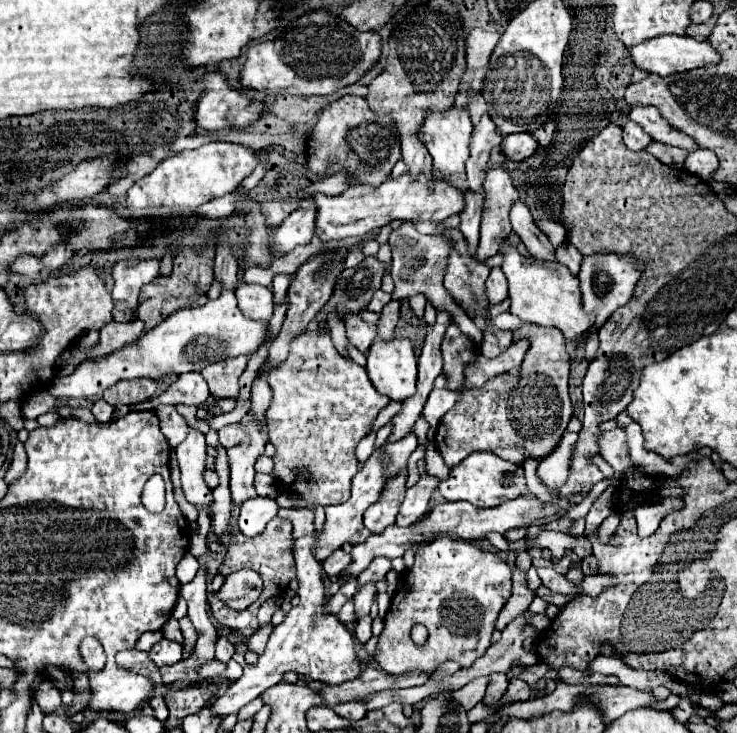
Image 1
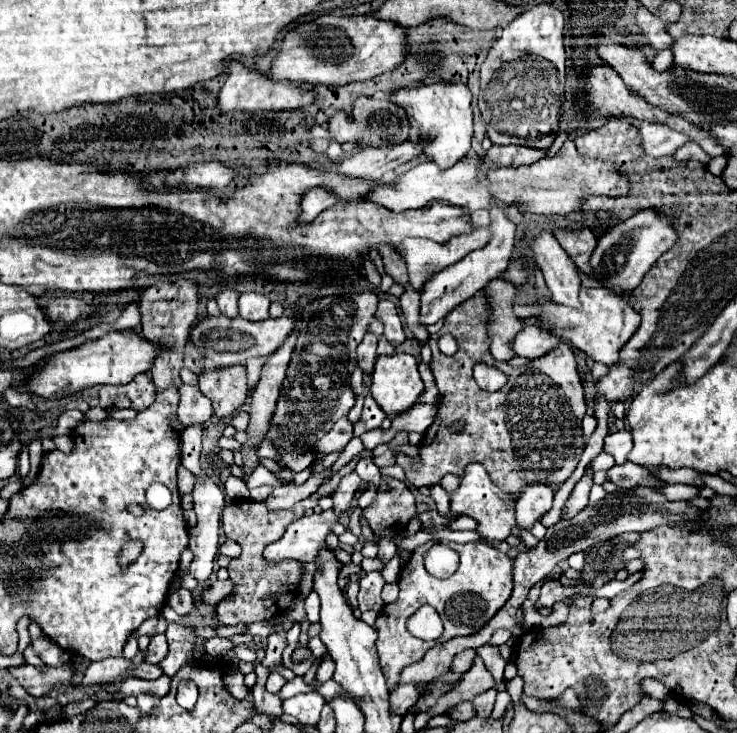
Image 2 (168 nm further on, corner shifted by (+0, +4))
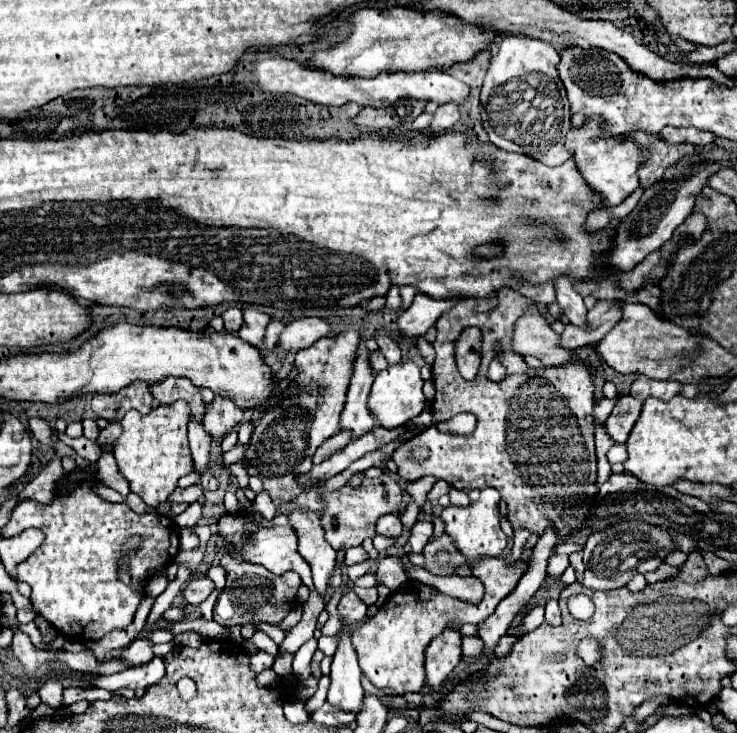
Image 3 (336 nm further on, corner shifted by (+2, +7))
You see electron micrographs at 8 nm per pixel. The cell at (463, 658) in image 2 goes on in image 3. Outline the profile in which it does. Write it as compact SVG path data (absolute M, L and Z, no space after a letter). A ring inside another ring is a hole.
M463 636L463 656L479 656L483 650L483 640L479 636Z

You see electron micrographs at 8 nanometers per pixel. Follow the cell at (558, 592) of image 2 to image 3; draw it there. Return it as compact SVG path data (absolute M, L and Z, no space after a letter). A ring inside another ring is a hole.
M623 520L607 526L601 532L589 536L585 544L585 576L583 586L591 590L615 590L627 586L635 574L655 572L667 558L667 554L679 550L673 544L671 534L663 526L653 526L641 520Z

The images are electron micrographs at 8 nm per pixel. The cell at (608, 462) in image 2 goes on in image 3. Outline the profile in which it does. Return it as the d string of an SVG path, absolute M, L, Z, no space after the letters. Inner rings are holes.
M613 444L609 454L607 454L609 462L611 464L617 464L617 462L625 462L627 460L627 446L625 444Z

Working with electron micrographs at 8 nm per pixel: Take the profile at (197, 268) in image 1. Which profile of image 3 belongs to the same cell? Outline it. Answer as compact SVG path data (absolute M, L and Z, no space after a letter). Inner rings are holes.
M167 378L165 382L153 384L149 390L151 390L153 398L163 406L173 404L179 398L187 400L191 404L191 414L195 416L197 422L201 422L207 412L207 404L203 402L199 388L195 388L191 382L187 382L187 378Z

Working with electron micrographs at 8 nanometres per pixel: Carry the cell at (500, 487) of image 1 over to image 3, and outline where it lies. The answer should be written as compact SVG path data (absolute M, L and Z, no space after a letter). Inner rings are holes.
M493 488L481 490L481 498L467 508L445 508L441 520L445 524L445 534L453 540L455 548L465 556L465 560L469 560L469 564L475 564L483 558L497 558L507 546L507 536L499 528L499 492Z

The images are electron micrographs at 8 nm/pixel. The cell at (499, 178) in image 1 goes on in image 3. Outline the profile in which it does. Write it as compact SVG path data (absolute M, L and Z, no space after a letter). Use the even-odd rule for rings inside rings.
M417 294L411 308L407 312L403 312L397 320L399 334L409 336L409 338L423 336L437 322L439 314L443 314L457 302L459 302L457 298L447 300L447 302L435 302L433 298L427 298L425 294Z

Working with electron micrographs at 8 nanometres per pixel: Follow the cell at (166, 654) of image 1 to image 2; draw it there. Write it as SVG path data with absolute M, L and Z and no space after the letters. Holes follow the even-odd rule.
M153 635L151 637L151 643L149 643L149 651L147 651L147 657L145 657L145 661L149 661L149 663L159 663L159 661L163 661L165 659L165 655L167 655L167 639L165 639L165 635Z

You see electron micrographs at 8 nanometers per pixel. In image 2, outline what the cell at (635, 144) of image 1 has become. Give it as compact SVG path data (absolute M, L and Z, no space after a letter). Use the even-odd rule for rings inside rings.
M641 121L639 127L639 137L641 137L641 147L647 155L651 157L663 157L663 155L673 155L683 143L689 141L689 137L669 129L667 125L661 123L649 123Z

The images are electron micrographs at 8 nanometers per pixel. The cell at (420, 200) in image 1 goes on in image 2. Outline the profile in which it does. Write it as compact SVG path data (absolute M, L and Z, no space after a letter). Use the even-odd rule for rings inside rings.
M565 141L561 151L551 159L541 159L533 165L521 167L489 169L487 175L479 169L479 165L467 161L459 161L451 169L439 169L439 165L433 161L421 161L407 173L395 177L393 183L373 187L363 201L377 203L395 213L421 209L433 201L477 211L489 207L489 197L497 197L497 201L509 201L509 205L519 203L521 211L537 215L567 215L575 209L581 209L581 201L589 195L627 195L627 185L627 179L613 163L585 159L577 153L573 141Z

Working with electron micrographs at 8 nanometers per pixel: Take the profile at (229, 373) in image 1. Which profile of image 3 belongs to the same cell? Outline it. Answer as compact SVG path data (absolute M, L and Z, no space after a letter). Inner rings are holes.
M215 396L215 402L209 404L209 408L207 408L207 414L203 418L203 426L211 438L221 440L233 428L239 426L241 418L243 418L243 412L231 400Z

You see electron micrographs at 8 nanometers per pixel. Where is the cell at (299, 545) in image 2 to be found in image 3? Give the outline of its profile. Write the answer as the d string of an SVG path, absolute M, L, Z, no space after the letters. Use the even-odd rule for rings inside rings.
M263 526L263 528L255 528L253 534L249 534L249 538L243 540L243 548L237 550L237 546L229 540L225 540L221 534L217 534L217 550L223 550L229 546L229 552L235 554L239 560L243 562L251 562L251 564L259 564L265 566L269 572L281 576L289 570L301 574L301 580L305 586L309 586L313 590L313 580L311 580L311 568L309 564L299 556L297 552L297 536L291 530L291 526Z

